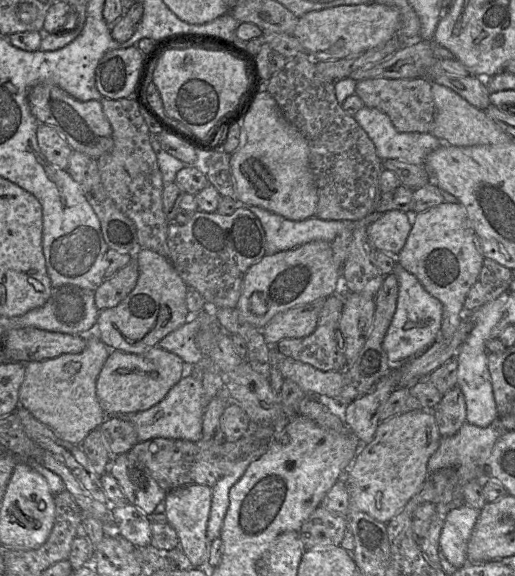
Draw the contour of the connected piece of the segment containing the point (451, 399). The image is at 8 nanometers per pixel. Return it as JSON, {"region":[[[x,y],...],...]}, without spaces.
{"region":[[[454,386],[443,394],[433,414],[442,438],[456,434],[466,422],[466,402],[461,389]]]}

